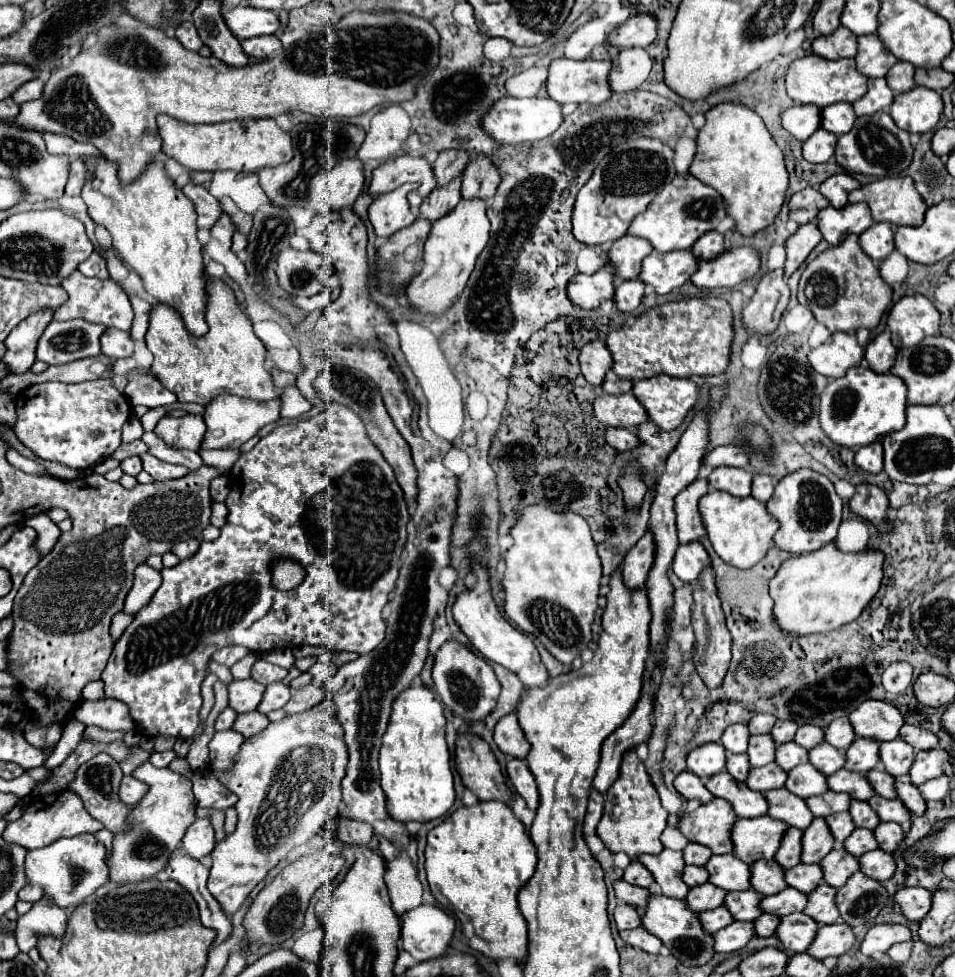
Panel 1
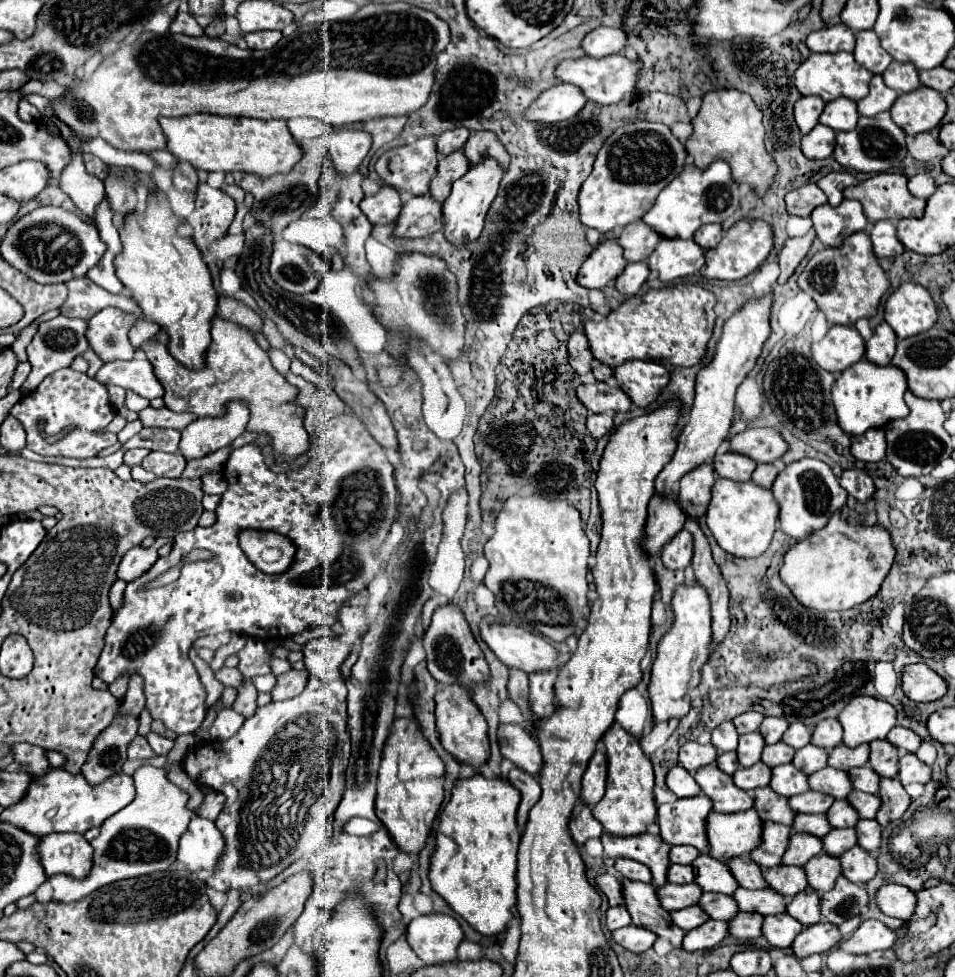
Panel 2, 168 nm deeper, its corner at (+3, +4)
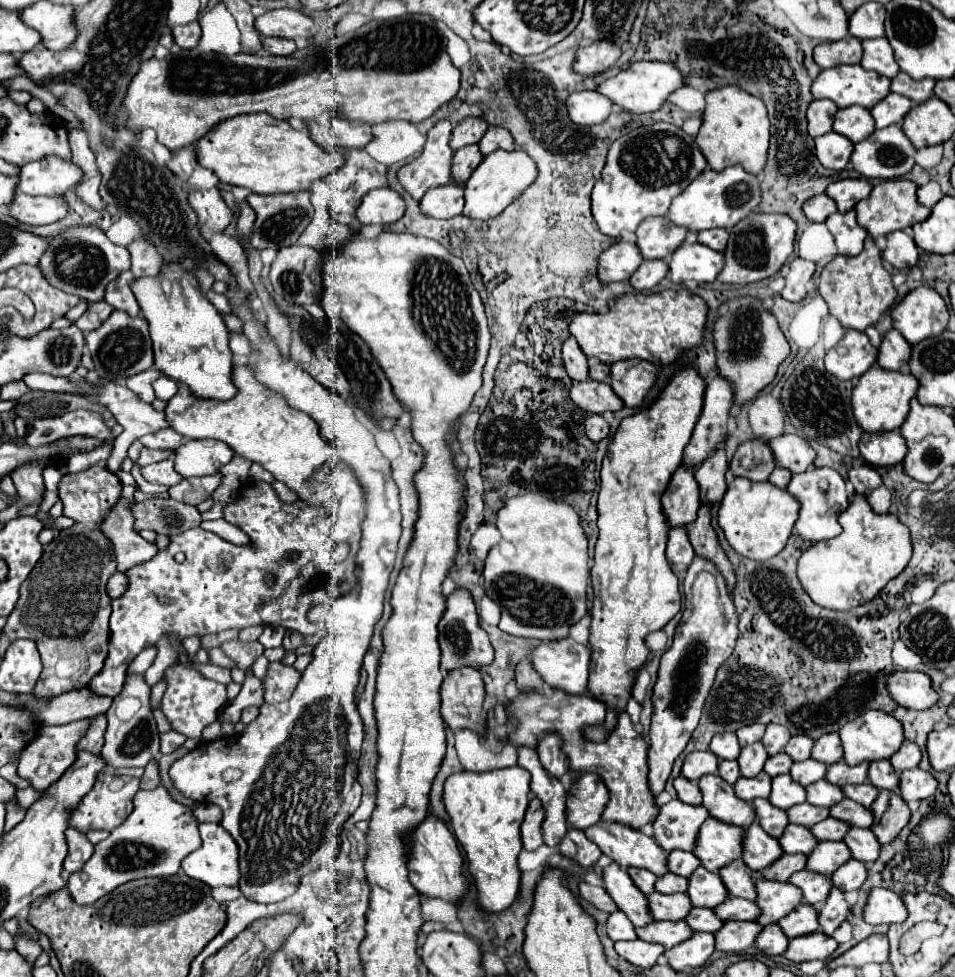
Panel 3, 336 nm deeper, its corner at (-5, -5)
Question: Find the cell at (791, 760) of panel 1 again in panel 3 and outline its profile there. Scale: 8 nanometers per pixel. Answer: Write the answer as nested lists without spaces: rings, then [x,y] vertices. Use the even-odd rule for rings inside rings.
[[[778,752],[776,756],[770,756],[764,764],[764,772],[768,772],[772,778],[778,774],[786,774],[792,766],[792,758],[786,752]]]

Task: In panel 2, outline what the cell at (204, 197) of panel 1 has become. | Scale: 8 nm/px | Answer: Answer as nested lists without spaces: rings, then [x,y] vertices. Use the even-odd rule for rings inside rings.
[[[178,163],[178,167],[174,169],[174,187],[178,191],[186,191],[186,193],[196,193],[198,189],[198,175],[196,169],[188,163]]]

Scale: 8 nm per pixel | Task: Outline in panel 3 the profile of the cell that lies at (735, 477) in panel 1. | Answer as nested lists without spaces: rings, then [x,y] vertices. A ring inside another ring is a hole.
[[[752,438],[738,446],[730,468],[736,476],[748,478],[752,482],[764,482],[772,474],[776,460],[772,458],[772,450],[766,438]]]

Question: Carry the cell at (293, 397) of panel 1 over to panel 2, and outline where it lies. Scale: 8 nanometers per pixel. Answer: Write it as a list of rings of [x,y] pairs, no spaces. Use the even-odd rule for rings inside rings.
[[[270,349],[270,361],[278,373],[286,375],[290,371],[290,359],[286,357],[286,353],[282,353],[278,349]]]

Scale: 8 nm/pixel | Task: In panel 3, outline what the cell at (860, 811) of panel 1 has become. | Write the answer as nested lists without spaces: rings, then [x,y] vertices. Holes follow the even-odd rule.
[[[826,818],[822,822],[818,822],[816,826],[810,828],[810,832],[814,834],[816,840],[842,840],[844,834],[848,832],[848,824],[836,818]]]

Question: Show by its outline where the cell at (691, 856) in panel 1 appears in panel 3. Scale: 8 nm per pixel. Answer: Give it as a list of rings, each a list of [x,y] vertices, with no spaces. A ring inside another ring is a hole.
[[[672,850],[672,854],[668,854],[668,870],[672,874],[688,878],[698,866],[700,866],[700,860],[692,852]]]

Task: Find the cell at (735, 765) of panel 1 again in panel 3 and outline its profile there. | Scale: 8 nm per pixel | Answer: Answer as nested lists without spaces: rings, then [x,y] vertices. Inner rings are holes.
[[[722,760],[718,764],[718,776],[722,780],[726,780],[728,784],[734,784],[740,778],[740,770],[738,770],[738,762],[736,760]]]

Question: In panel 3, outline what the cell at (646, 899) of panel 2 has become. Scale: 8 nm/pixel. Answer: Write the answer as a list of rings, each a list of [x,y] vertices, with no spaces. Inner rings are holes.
[[[612,862],[602,870],[602,878],[604,878],[604,890],[610,894],[618,910],[624,912],[634,926],[646,926],[652,922],[646,896],[634,886],[626,870],[622,870],[616,862]]]

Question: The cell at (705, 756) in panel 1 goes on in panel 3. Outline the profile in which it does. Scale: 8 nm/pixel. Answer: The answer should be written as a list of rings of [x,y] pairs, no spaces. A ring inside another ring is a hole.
[[[692,752],[684,758],[682,776],[690,782],[698,782],[704,774],[716,774],[718,758],[712,752]]]

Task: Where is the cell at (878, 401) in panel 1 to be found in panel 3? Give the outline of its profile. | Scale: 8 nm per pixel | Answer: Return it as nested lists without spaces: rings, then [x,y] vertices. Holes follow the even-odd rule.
[[[872,366],[866,374],[860,376],[858,384],[852,392],[852,410],[856,422],[862,426],[864,432],[884,432],[884,430],[898,430],[908,416],[910,398],[916,396],[918,380],[912,374],[884,370],[880,366]]]

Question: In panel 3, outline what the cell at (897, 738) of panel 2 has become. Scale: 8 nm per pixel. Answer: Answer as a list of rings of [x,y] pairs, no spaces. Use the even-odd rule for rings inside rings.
[[[904,740],[902,748],[890,758],[890,764],[894,766],[896,772],[904,772],[904,770],[910,770],[910,768],[916,768],[918,762],[920,762],[920,748],[910,742],[910,740]]]

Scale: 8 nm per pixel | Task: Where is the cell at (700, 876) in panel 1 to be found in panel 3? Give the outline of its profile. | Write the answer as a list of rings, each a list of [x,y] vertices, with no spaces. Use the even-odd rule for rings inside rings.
[[[666,872],[656,880],[656,892],[660,894],[674,894],[674,892],[686,892],[686,890],[688,890],[688,880],[672,872]]]

